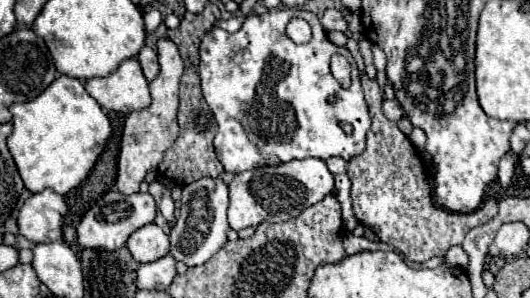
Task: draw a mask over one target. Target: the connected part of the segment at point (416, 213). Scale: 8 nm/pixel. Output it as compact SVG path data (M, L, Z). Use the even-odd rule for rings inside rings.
M362 77L362 89L372 115L372 129L368 131L364 153L348 161L348 177L352 181L350 197L356 219L370 227L380 241L394 245L410 261L418 263L424 263L434 255L444 255L454 245L462 245L464 235L472 227L478 227L496 215L500 201L496 197L486 197L472 213L450 213L438 207L418 151L398 125L382 113L384 97L378 83Z

